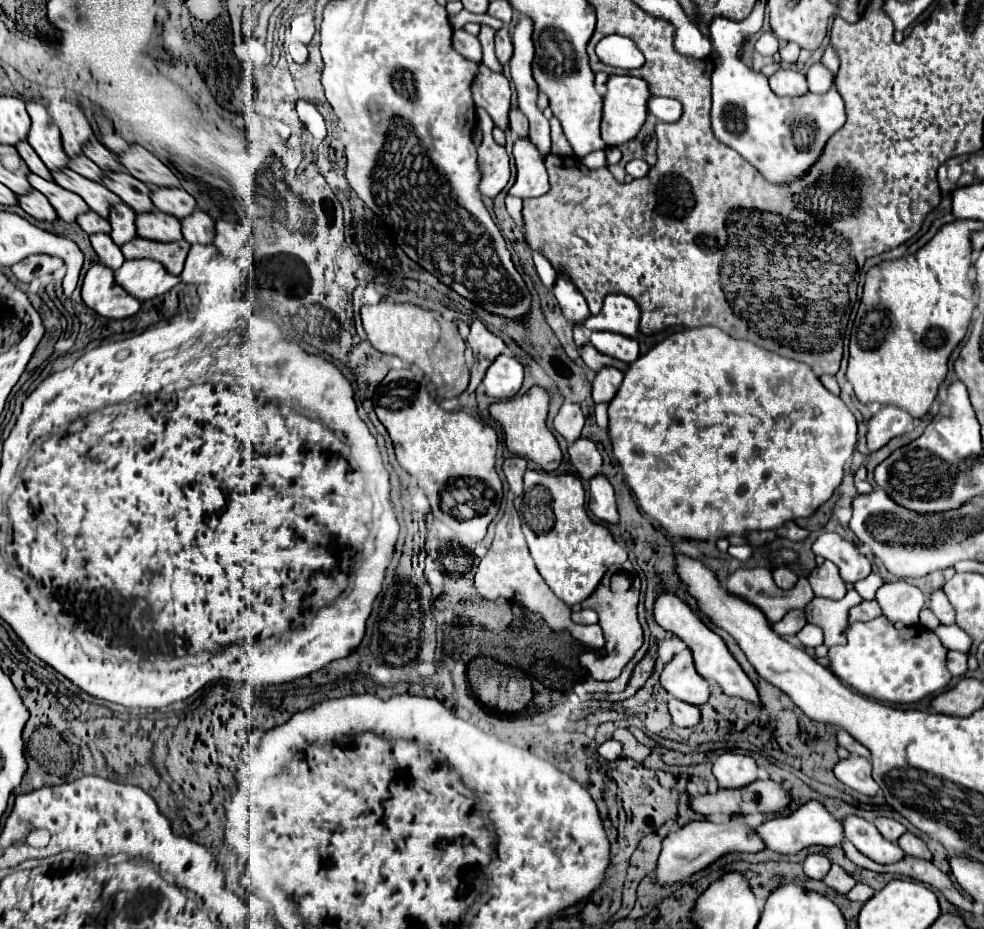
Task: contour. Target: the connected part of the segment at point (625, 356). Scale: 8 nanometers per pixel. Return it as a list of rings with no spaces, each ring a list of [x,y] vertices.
[[[596,331],[596,333],[592,333],[590,343],[598,351],[602,351],[610,357],[616,357],[624,363],[632,363],[634,359],[638,359],[638,341],[636,339],[630,339],[630,337],[624,337],[618,333],[608,333],[608,331]]]

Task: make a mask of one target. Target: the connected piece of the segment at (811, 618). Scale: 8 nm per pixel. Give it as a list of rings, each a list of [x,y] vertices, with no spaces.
[[[850,587],[846,597],[840,601],[814,597],[806,607],[806,619],[808,623],[822,627],[826,647],[842,645],[846,643],[844,631],[848,629],[848,611],[858,603],[862,603],[862,597],[854,587]]]

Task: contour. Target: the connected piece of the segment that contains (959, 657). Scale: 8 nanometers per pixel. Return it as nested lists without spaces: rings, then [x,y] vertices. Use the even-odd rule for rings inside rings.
[[[948,651],[948,671],[952,677],[962,677],[966,673],[966,655],[960,651]]]

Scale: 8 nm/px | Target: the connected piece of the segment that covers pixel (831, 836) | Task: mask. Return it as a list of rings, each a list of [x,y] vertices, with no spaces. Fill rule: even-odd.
[[[808,801],[806,805],[798,807],[792,815],[780,815],[774,819],[768,819],[766,823],[758,825],[754,833],[762,839],[766,849],[782,855],[796,855],[804,847],[810,845],[822,845],[822,847],[832,847],[842,841],[842,827],[840,821],[834,819],[818,801]]]

